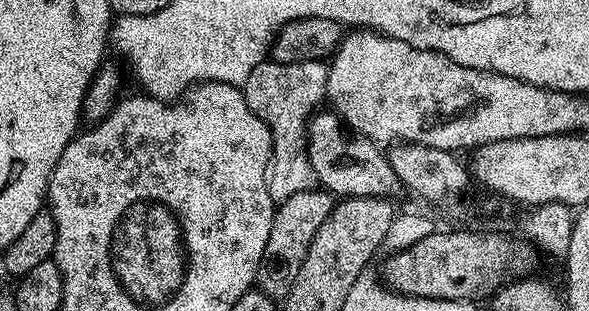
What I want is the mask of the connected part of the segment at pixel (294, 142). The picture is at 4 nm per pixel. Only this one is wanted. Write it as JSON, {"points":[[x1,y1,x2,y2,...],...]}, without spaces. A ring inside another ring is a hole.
{"points":[[266,59,247,75,243,86,245,102,251,111,268,125,272,133,268,193,274,204,281,204,301,191,314,188,316,177,306,153,308,124,320,101,326,100,325,88,329,66,325,61,279,63]]}

